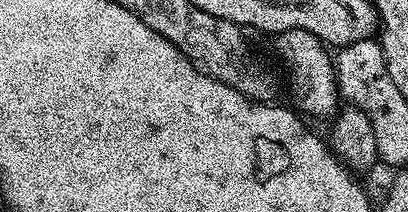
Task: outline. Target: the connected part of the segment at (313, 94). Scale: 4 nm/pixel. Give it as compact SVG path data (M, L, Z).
M307 30L282 31L273 39L275 39L274 53L288 77L293 108L301 114L306 113L314 117L324 117L328 114L331 116L339 106L340 96L336 82L335 64L322 40L315 37L314 34L308 33Z

